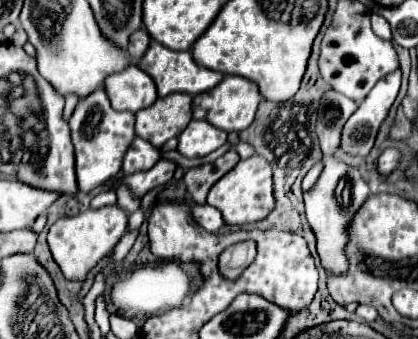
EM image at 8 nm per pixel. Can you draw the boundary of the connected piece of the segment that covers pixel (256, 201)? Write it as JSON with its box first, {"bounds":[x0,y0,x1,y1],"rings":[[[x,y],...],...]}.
{"bounds":[207,155,275,225],"rings":[[[261,155],[241,159],[223,179],[219,179],[211,187],[207,195],[207,203],[217,207],[223,213],[223,219],[227,225],[241,225],[241,223],[253,223],[253,221],[265,219],[275,207],[271,175],[273,175],[271,165]]]}

